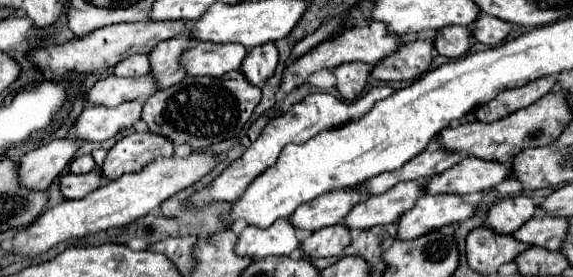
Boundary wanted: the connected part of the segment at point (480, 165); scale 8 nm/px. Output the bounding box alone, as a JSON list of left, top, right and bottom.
[425,157,509,195]

